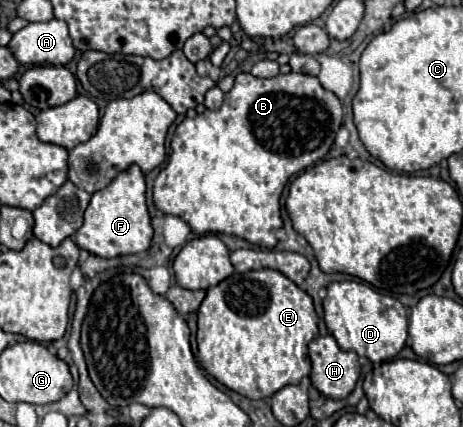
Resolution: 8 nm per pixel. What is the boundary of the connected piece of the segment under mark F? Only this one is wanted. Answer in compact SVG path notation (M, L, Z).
M135 164L119 172L109 186L91 196L91 202L85 210L85 222L73 236L79 248L85 248L87 252L101 258L143 252L149 248L151 238L153 238L153 226L145 200L145 176L141 168Z

